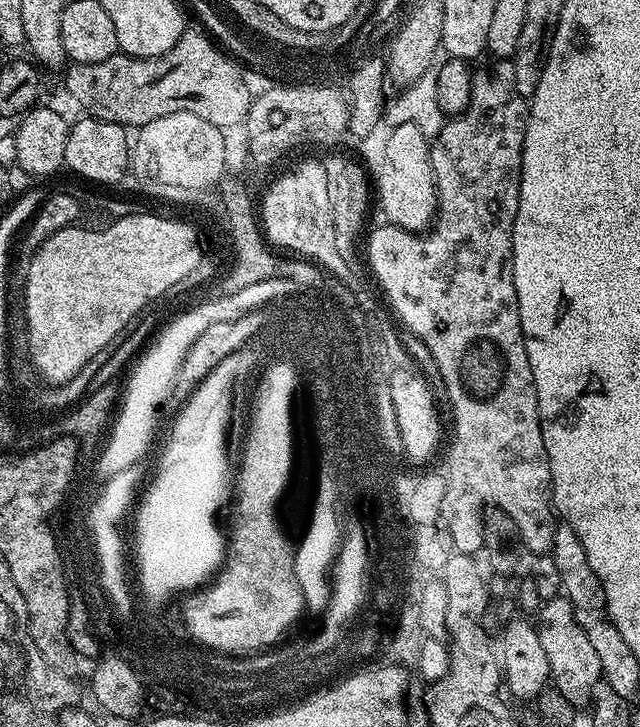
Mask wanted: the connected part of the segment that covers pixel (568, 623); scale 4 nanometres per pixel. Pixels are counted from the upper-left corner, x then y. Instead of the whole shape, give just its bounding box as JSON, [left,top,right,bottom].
[535,594,602,706]

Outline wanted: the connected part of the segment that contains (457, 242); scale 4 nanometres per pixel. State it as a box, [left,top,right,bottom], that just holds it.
[366,58,558,554]

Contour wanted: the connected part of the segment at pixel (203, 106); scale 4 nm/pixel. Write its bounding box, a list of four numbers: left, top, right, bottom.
[64,30,248,129]

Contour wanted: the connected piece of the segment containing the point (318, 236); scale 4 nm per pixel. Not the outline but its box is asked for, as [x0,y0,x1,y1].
[262,162,345,273]

